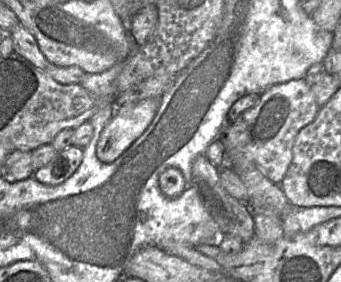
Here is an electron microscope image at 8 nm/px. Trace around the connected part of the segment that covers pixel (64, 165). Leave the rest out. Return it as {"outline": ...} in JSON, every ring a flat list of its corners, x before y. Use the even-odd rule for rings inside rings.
{"outline":[[73,146,58,151,56,156,44,167,33,174,38,182,57,186,69,179,78,169,83,158,83,149]]}

